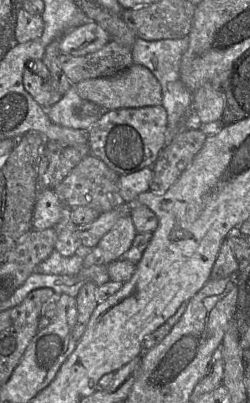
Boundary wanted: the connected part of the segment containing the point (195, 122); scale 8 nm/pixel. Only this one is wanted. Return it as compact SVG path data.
M188 35L180 39L162 39L156 41L147 41L137 37L132 47L134 64L147 67L161 85L161 105L167 112L166 145L181 131L202 127L199 119L193 113L192 93L180 79L180 62L184 52L188 48L188 44Z

